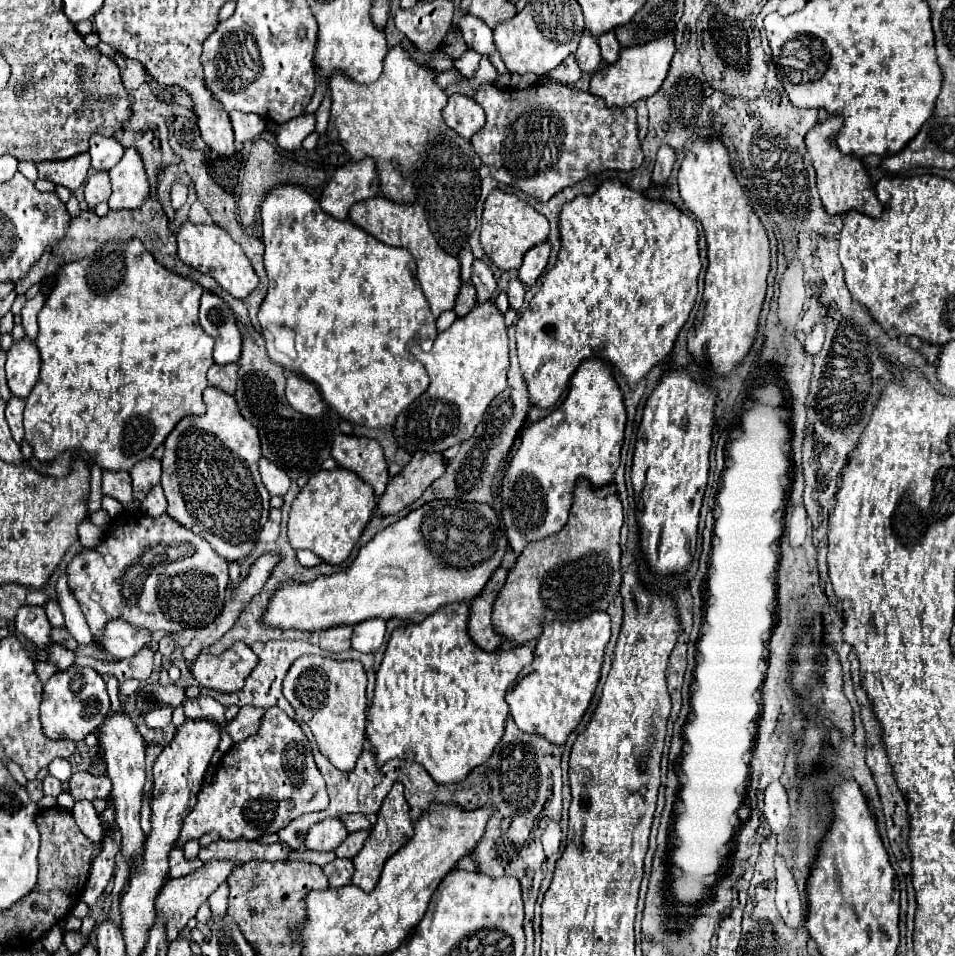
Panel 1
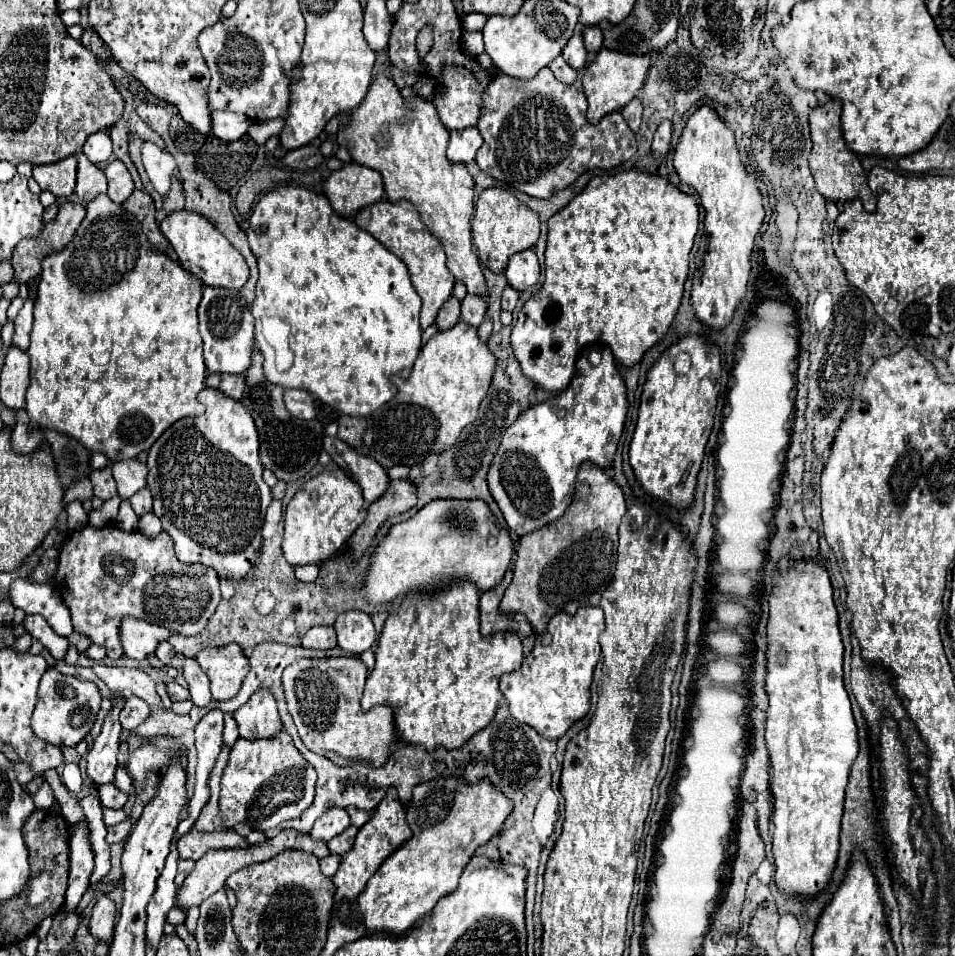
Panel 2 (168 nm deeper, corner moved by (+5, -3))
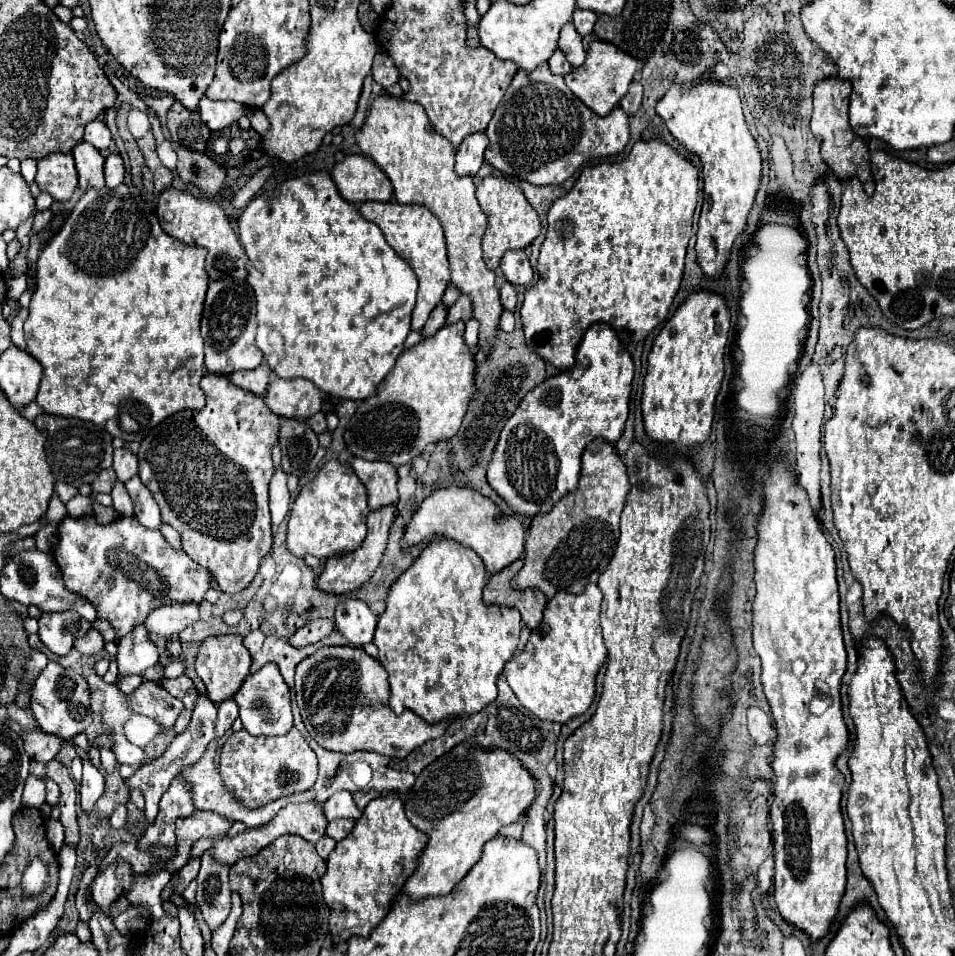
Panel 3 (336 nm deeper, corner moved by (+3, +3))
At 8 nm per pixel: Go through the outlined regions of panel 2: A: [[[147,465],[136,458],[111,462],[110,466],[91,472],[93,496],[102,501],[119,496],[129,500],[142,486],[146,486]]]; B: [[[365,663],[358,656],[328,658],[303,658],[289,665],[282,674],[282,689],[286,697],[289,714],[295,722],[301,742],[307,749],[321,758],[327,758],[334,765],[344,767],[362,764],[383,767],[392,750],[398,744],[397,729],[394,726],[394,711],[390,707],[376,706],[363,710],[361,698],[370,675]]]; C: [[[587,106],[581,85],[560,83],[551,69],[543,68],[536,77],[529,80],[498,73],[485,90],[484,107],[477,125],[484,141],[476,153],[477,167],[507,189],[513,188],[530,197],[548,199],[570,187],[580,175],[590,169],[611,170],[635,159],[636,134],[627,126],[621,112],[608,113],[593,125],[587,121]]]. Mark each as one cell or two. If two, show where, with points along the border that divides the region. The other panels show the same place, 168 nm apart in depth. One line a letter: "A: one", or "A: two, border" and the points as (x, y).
A: two, border (110, 466), (114, 481), (118, 495)
B: one
C: one

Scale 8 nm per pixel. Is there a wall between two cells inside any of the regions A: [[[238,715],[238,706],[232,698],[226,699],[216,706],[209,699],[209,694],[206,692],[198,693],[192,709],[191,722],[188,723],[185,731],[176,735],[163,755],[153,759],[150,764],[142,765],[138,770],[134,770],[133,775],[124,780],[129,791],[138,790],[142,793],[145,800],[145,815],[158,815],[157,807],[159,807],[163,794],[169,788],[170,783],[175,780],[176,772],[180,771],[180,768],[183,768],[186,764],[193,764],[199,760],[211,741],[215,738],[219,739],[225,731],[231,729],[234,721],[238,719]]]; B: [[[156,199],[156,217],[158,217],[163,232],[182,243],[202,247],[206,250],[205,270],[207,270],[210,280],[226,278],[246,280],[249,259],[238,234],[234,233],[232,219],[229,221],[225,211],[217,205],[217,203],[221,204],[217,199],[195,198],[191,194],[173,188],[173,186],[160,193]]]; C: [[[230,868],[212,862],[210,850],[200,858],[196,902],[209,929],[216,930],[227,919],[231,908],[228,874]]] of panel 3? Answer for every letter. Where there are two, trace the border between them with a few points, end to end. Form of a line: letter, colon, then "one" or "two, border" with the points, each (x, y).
A: two, border (217, 706), (213, 724), (213, 733), (216, 737)
B: one
C: one

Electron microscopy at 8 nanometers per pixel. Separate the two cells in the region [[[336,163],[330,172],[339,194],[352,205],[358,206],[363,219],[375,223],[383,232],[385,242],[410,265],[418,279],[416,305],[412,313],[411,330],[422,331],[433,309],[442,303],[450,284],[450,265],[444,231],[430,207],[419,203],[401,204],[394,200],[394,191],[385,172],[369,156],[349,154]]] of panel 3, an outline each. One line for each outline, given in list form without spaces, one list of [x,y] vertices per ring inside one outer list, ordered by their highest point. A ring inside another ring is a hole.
[[[349,154],[330,172],[339,194],[352,205],[364,201],[394,200],[394,191],[385,172],[369,156]]]
[[[396,200],[364,201],[358,205],[363,219],[375,223],[383,232],[385,242],[410,265],[418,279],[416,305],[412,313],[411,330],[422,331],[433,309],[442,303],[450,284],[450,265],[444,231],[430,207],[419,203],[401,204]]]

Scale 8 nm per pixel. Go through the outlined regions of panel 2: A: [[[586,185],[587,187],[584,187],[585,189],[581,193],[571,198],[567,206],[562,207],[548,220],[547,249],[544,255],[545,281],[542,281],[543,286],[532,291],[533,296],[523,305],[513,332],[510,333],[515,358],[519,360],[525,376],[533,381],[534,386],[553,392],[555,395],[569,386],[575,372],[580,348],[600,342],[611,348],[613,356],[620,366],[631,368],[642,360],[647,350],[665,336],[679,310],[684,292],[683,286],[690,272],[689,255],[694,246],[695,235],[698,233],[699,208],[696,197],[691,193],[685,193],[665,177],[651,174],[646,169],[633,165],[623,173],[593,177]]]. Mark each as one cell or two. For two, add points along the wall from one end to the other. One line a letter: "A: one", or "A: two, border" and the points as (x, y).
A: one

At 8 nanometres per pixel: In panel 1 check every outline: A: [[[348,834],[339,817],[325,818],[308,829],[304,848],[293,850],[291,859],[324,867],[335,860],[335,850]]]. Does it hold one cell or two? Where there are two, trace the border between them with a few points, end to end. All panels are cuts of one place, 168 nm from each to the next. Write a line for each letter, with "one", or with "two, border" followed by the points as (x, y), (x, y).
A: two, border (304, 848), (315, 851), (334, 851)

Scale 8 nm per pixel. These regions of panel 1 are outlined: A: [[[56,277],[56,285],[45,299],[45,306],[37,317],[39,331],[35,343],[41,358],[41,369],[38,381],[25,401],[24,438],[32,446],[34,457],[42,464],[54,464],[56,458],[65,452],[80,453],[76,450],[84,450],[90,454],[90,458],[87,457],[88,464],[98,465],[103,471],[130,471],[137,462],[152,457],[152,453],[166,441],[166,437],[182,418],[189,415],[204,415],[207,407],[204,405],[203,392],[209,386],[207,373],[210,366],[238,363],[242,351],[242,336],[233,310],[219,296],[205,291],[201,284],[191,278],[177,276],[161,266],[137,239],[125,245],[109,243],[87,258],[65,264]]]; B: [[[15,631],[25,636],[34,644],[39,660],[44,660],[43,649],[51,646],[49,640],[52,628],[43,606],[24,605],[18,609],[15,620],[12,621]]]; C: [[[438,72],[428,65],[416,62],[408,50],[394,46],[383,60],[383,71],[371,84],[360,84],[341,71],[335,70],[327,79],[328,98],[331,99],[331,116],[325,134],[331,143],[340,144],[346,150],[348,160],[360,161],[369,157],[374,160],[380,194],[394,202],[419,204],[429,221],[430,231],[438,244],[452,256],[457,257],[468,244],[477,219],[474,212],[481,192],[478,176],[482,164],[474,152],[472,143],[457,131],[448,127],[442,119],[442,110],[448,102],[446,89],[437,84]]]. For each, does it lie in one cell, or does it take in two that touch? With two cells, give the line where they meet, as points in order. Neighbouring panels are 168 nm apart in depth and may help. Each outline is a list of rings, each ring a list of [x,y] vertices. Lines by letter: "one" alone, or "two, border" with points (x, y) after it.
A: two, border (205, 291), (200, 297), (198, 323), (200, 328), (214, 342), (212, 359), (215, 363)
B: one
C: one

